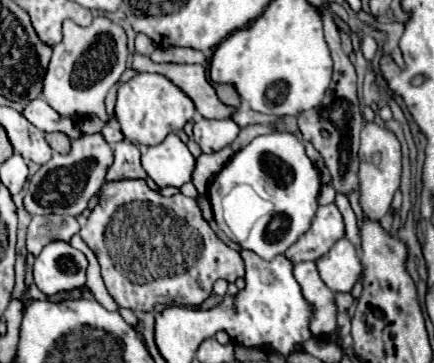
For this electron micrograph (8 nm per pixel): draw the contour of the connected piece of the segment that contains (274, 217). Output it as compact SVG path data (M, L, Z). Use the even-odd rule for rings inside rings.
M271 133L255 137L247 147L237 151L225 167L217 173L213 183L209 185L207 199L213 209L213 217L225 234L243 249L251 249L263 259L273 259L275 255L285 253L289 245L293 245L309 227L317 211L317 199L321 191L319 171L313 167L311 159L305 153L303 143L293 133ZM251 185L263 199L273 203L273 211L269 217L263 217L255 223L249 241L238 242L228 227L223 212L223 199L234 188Z

